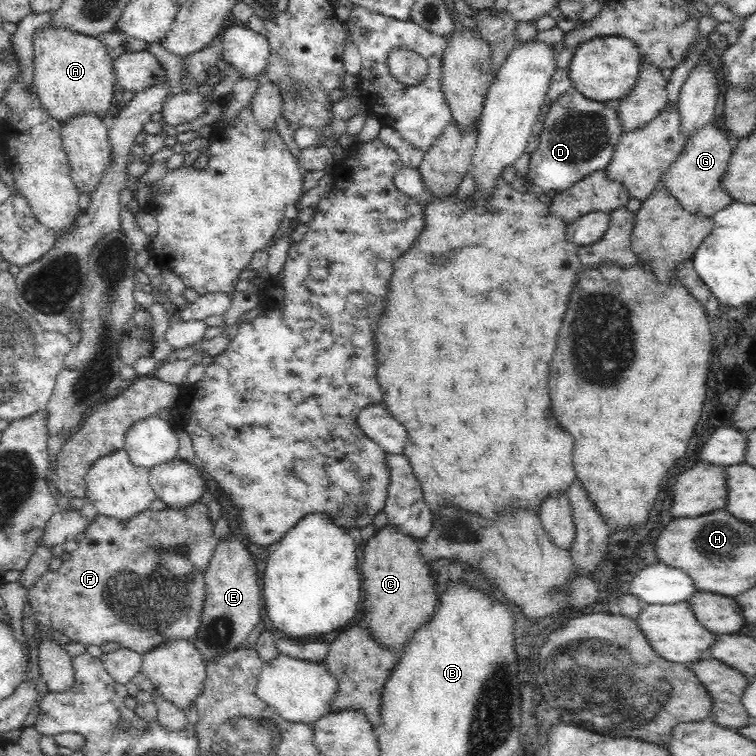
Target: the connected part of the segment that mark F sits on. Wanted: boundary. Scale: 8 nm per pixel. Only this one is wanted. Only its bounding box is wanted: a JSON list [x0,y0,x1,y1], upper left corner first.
[27,500,218,656]

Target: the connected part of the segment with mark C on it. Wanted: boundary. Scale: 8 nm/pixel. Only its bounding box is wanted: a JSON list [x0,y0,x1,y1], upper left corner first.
[361,523,438,652]

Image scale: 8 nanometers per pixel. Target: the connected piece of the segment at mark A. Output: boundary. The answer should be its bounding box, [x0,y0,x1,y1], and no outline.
[32,21,116,123]

